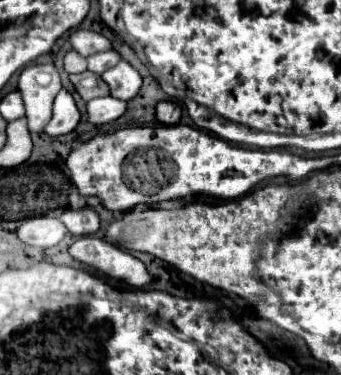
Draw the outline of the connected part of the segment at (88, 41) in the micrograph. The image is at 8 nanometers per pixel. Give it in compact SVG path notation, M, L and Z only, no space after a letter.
M75 29L71 35L69 35L71 43L73 43L73 49L79 51L83 57L95 53L95 51L107 51L111 49L111 41L97 33L97 31L91 31L91 29Z

